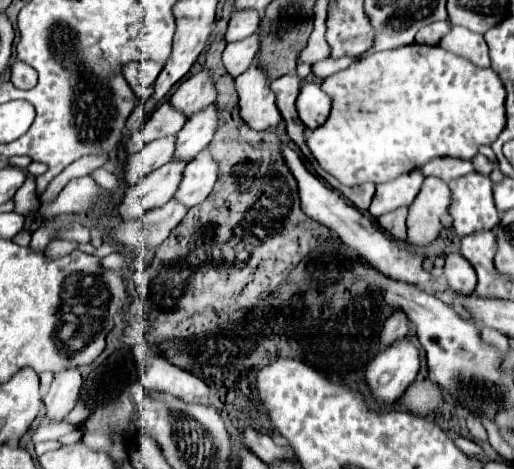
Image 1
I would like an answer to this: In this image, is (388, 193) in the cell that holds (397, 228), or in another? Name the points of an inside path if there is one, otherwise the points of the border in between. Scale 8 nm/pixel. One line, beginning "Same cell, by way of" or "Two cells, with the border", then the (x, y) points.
Two cells, with the border (375, 221), (377, 220), (377, 217), (385, 215), (385, 213), (396, 211), (398, 208), (408, 207)

